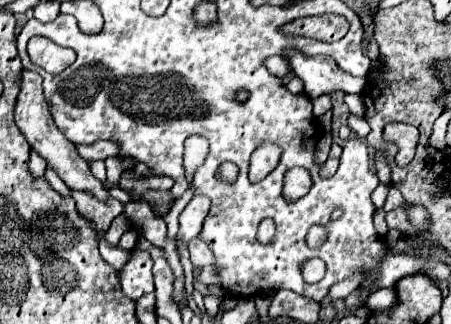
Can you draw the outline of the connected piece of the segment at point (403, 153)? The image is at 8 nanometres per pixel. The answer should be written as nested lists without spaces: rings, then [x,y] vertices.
[[[388,124],[384,136],[388,136],[388,140],[392,140],[398,146],[396,164],[406,166],[414,158],[418,144],[418,130],[410,124]]]

